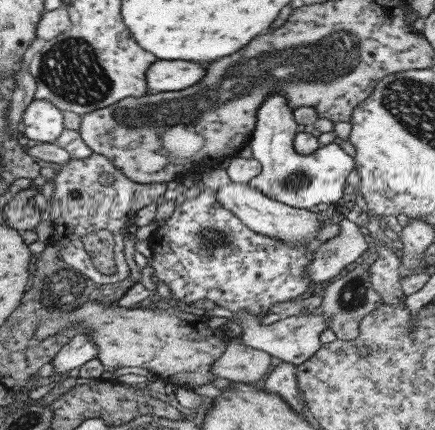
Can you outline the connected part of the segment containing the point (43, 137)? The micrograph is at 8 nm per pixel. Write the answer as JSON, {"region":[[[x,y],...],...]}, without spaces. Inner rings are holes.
{"region":[[[31,100],[23,114],[21,123],[24,126],[22,134],[36,143],[53,143],[53,140],[63,132],[63,117],[61,111],[47,100]]]}

